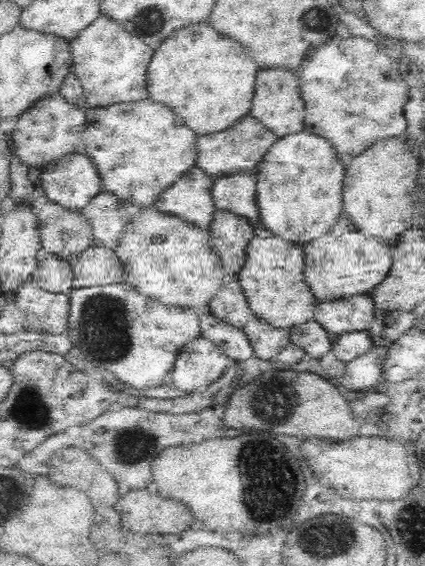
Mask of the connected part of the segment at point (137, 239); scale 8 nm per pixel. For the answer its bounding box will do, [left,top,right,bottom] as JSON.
[115,208,224,308]

